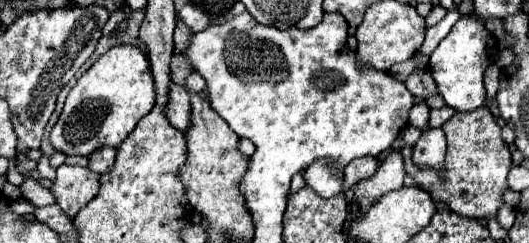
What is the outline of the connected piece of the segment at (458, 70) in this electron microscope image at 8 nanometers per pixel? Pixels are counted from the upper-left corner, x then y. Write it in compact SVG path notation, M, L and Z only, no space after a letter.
M468 16L460 17L454 23L452 31L440 41L440 45L430 55L430 73L434 75L438 91L444 97L446 105L456 111L474 111L484 105L484 73L492 65L492 45L494 57L498 57L498 39L484 27L482 21Z

